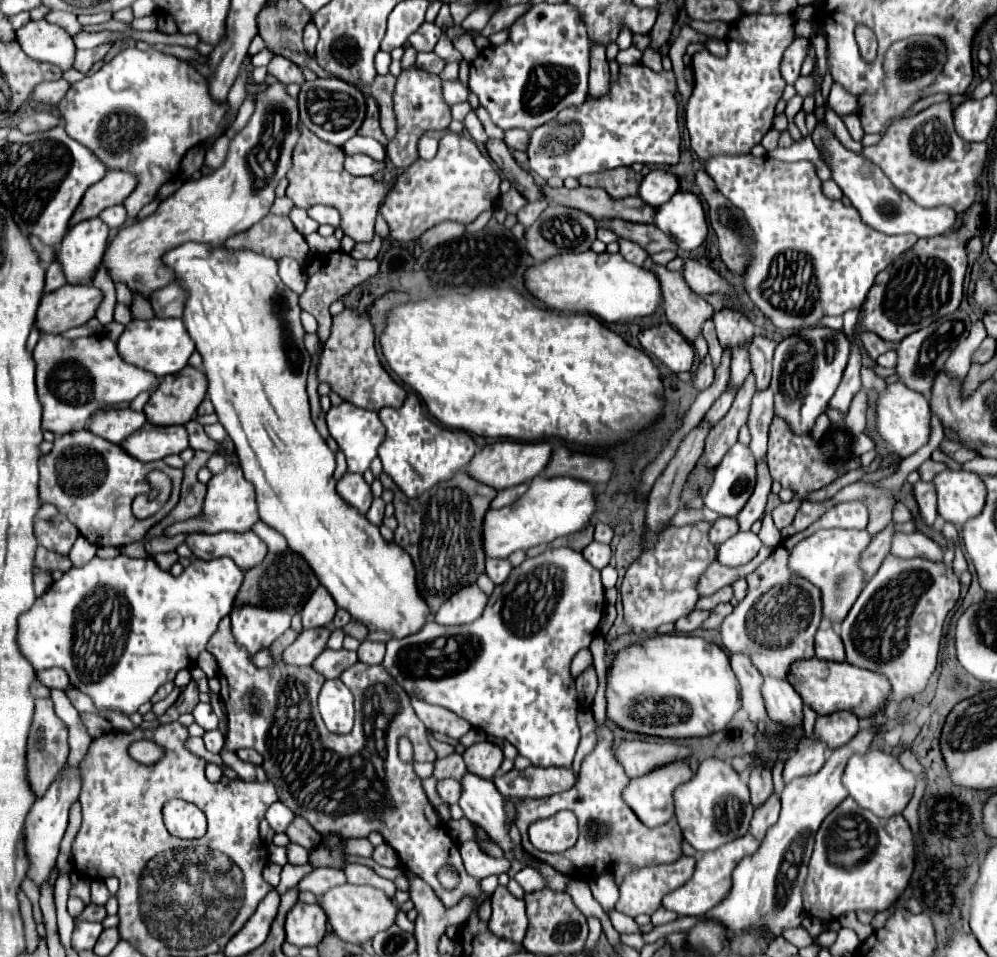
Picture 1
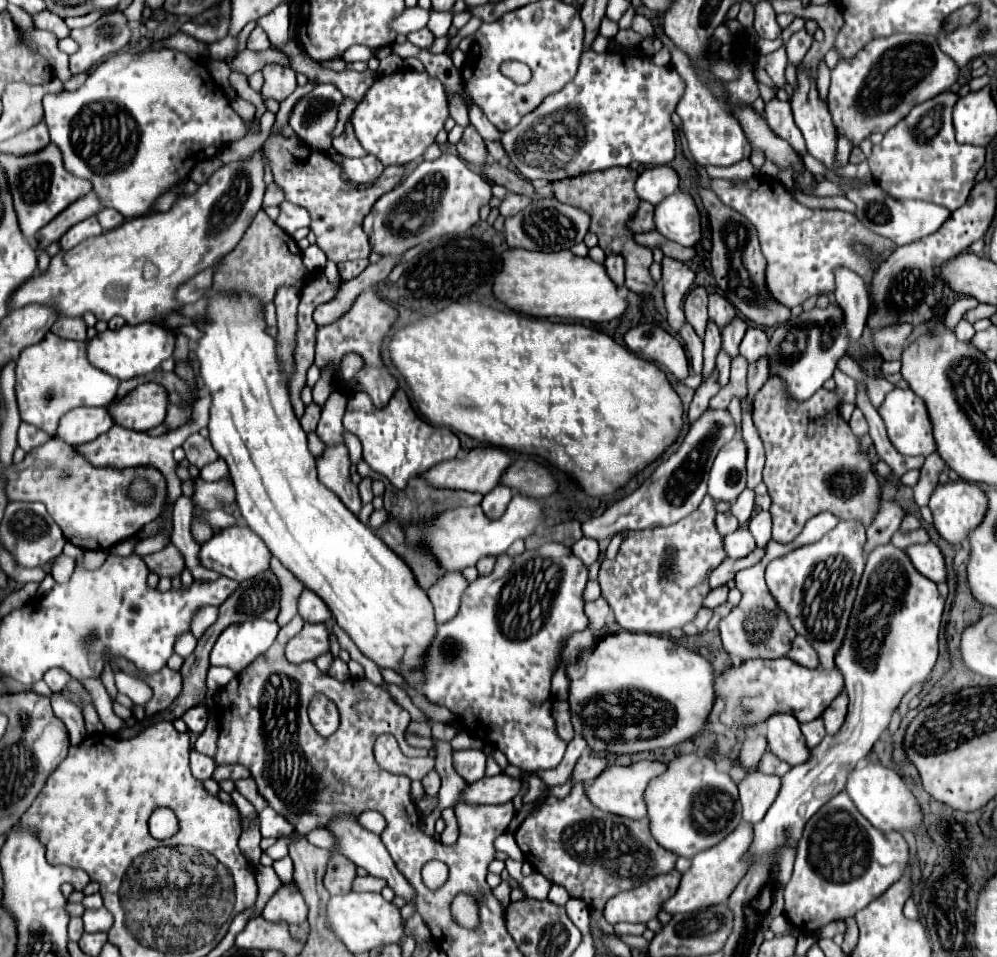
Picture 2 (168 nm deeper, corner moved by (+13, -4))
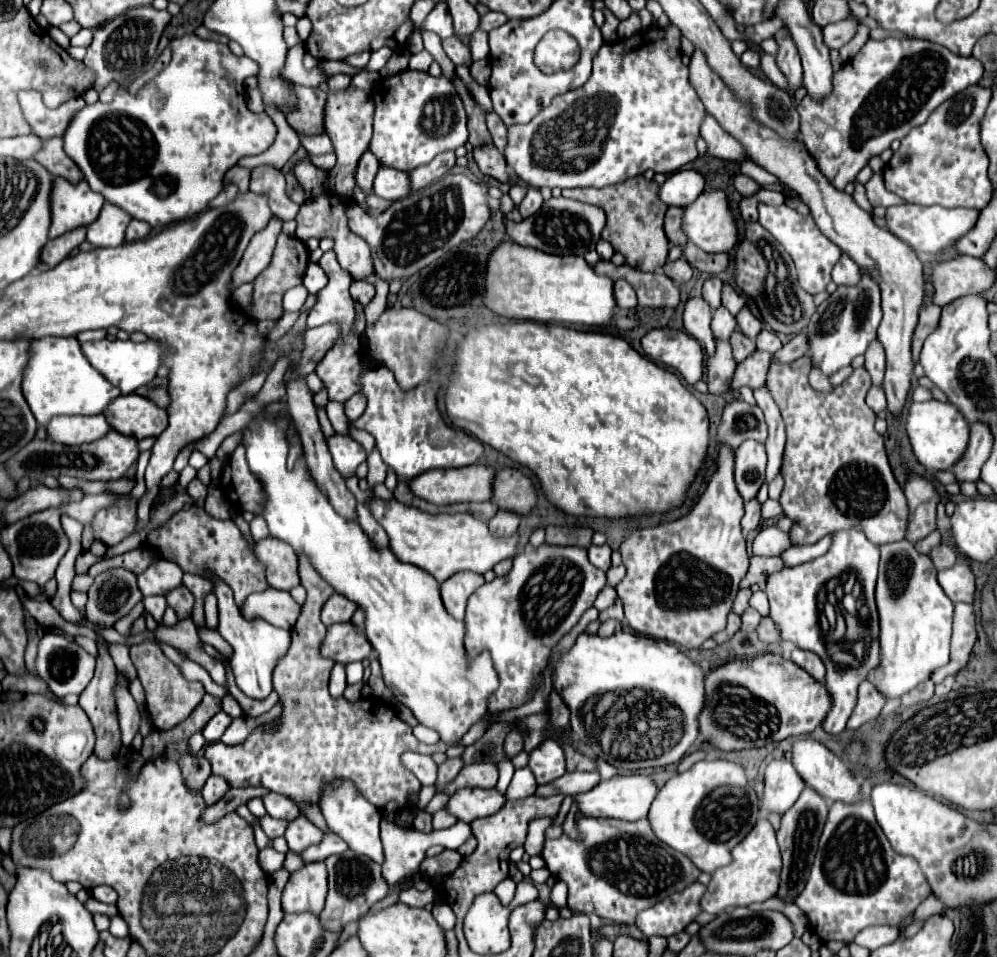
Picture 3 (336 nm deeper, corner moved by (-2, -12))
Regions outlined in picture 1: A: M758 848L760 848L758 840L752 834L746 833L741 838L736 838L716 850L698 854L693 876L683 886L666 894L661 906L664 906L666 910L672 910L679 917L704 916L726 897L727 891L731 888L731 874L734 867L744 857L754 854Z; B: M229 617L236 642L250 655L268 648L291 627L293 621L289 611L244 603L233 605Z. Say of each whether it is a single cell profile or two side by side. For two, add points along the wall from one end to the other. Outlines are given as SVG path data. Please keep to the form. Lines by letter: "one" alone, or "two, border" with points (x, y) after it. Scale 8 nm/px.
A: one
B: one

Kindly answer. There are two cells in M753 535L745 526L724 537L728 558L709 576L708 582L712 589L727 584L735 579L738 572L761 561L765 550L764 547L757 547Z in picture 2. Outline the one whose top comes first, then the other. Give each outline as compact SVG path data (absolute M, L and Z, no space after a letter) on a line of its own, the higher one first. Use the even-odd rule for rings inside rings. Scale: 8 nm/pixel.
M746 526L738 528L724 537L724 547L729 558L743 558L758 548L753 538L753 533Z
M758 547L743 558L727 558L709 576L709 585L712 589L721 587L730 580L735 579L735 575L744 568L750 568L761 561L765 555L764 547Z

